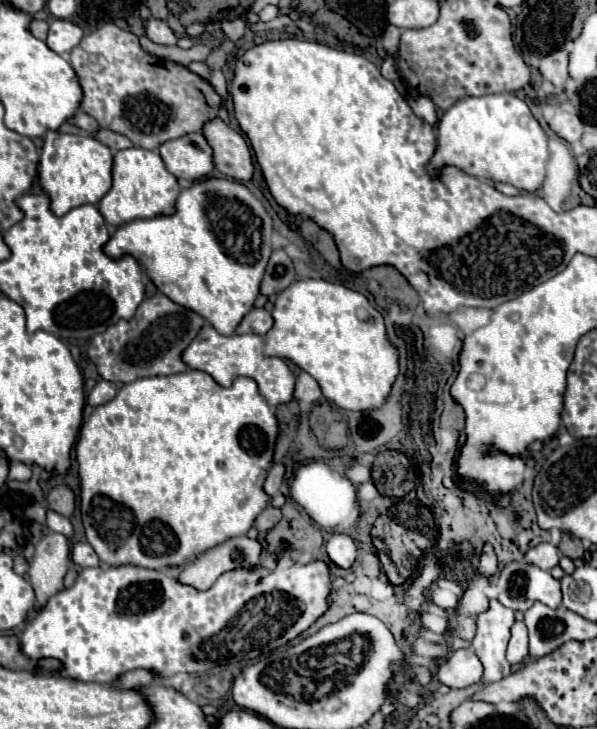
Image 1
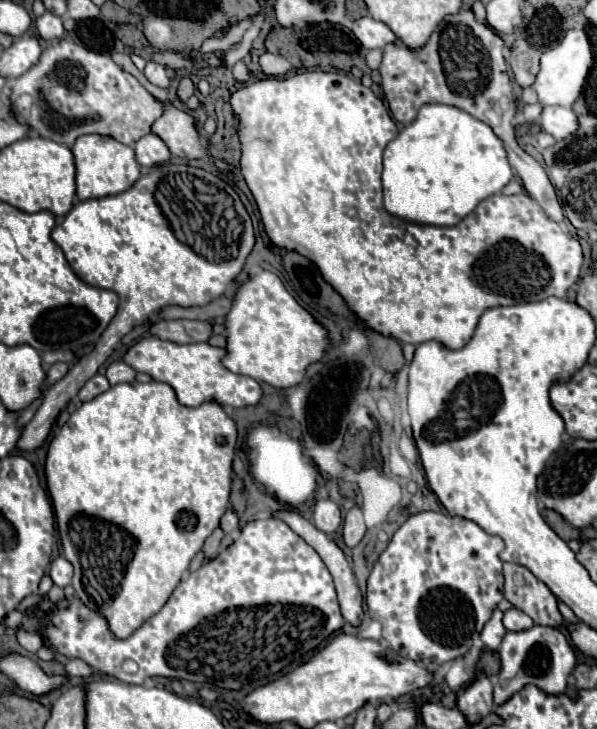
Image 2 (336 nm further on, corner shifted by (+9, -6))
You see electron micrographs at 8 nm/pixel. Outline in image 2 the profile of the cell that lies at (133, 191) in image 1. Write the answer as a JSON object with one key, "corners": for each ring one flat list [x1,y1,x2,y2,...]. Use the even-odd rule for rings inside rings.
{"corners":[[88,134,88,136,76,138,76,144,70,150,74,154,74,164,76,164,76,196,78,196,78,200,120,194,120,192,128,190,140,178,140,168,134,158,134,150,118,140,112,140,108,136]]}

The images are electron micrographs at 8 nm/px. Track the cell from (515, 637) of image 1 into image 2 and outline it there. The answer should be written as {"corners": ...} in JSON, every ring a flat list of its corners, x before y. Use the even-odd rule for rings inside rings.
{"corners":[[512,606,508,612,504,612,504,626,506,626,506,630,518,632,518,630,524,630,526,624,534,624,534,622,522,610,518,610,518,608]]}

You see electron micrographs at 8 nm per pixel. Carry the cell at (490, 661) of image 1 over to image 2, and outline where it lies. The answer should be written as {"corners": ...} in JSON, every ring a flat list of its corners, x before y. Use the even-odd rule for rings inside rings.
{"corners":[[496,608,492,618,486,622,480,638,482,638,482,642,486,644,488,650,496,650,500,646,500,640,504,638,504,634,506,634,506,628,502,624,502,610]]}

